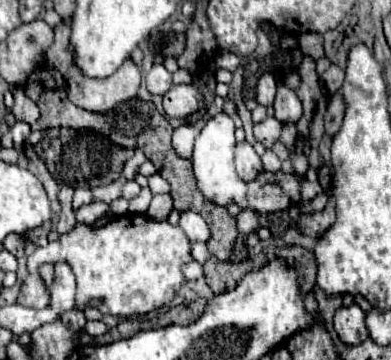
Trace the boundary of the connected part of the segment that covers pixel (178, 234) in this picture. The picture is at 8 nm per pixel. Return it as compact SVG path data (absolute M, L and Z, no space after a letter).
M124 215L106 227L90 227L78 223L70 233L62 235L58 241L48 243L46 247L38 247L28 257L28 277L24 279L24 285L18 295L18 305L33 307L36 309L45 308L50 302L51 291L49 286L40 277L38 267L44 263L70 263L74 275L76 275L76 307L96 307L104 315L116 315L116 317L130 317L130 315L144 315L150 313L162 305L168 305L176 291L184 285L182 277L182 265L192 261L190 257L190 241L186 233L180 227L172 227L166 221L154 221L148 215Z

